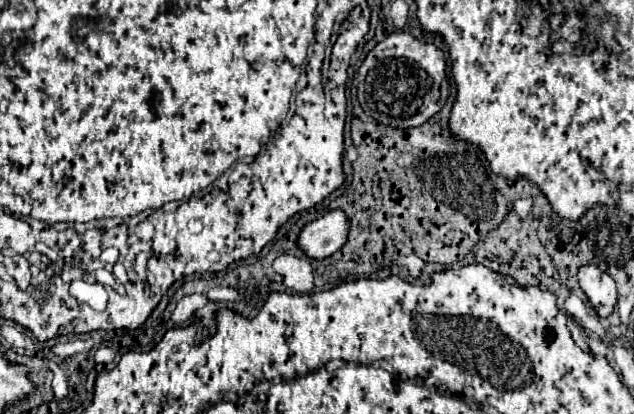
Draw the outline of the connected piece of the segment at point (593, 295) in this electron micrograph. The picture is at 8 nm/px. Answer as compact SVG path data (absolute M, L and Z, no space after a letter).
M585 264L579 268L579 286L599 316L609 316L613 312L617 288L615 280L607 272L599 270L595 264Z

